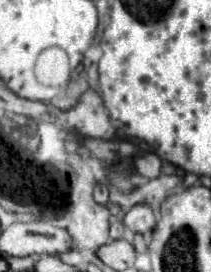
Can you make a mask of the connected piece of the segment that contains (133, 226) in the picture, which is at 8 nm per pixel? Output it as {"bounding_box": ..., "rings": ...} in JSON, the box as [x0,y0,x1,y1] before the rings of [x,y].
{"bounding_box":[123,204,155,234],"rings":[[[139,204],[127,212],[123,224],[125,224],[125,228],[129,228],[135,234],[149,234],[155,228],[155,218],[153,218],[153,212],[149,206]]]}

